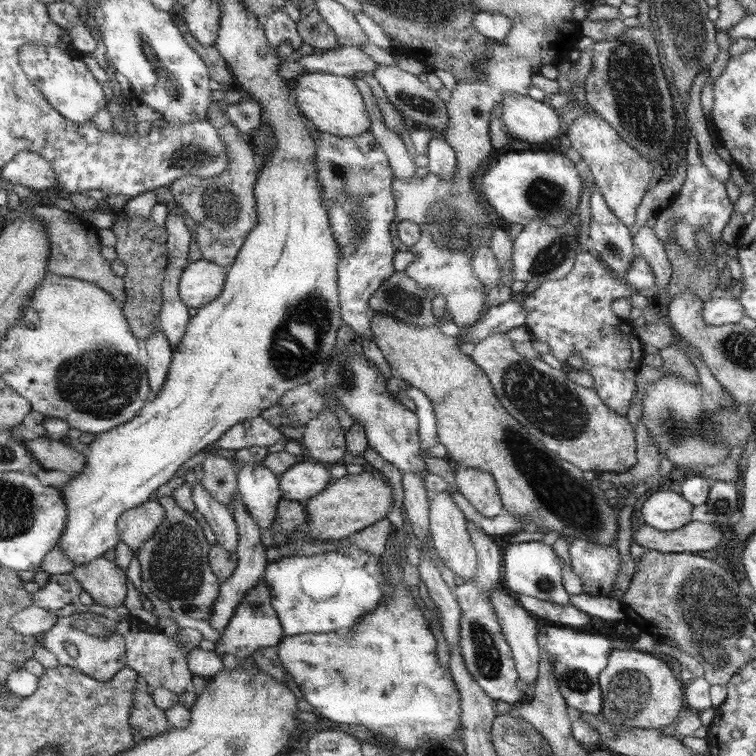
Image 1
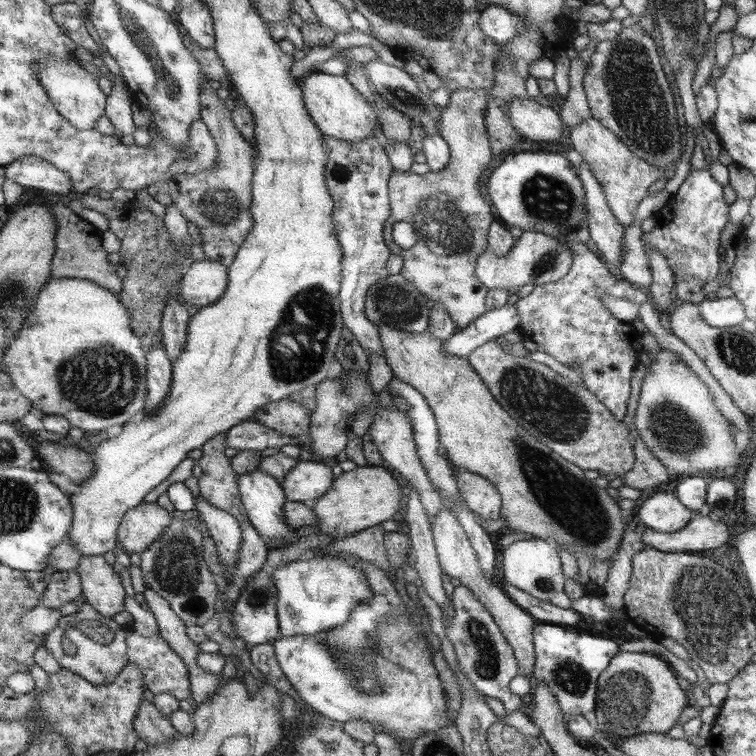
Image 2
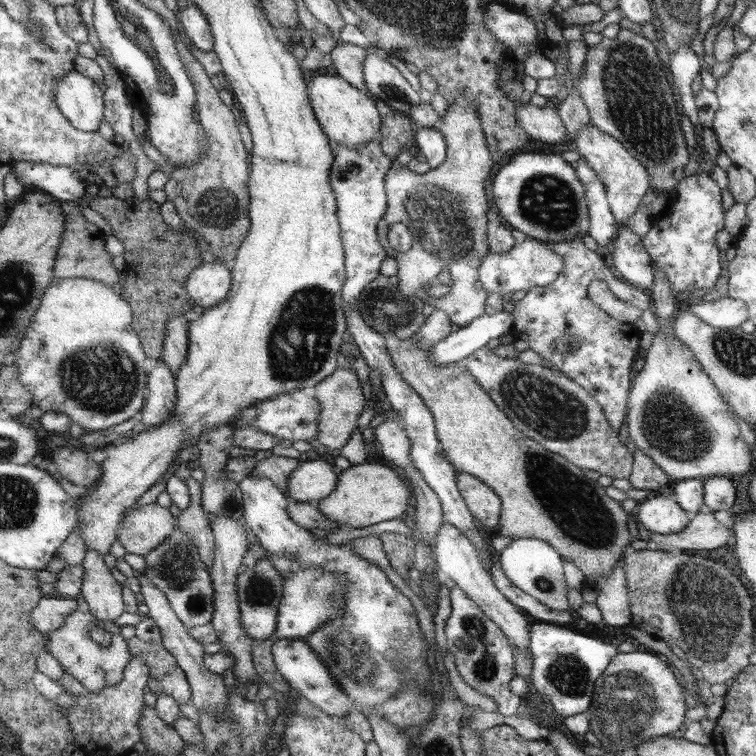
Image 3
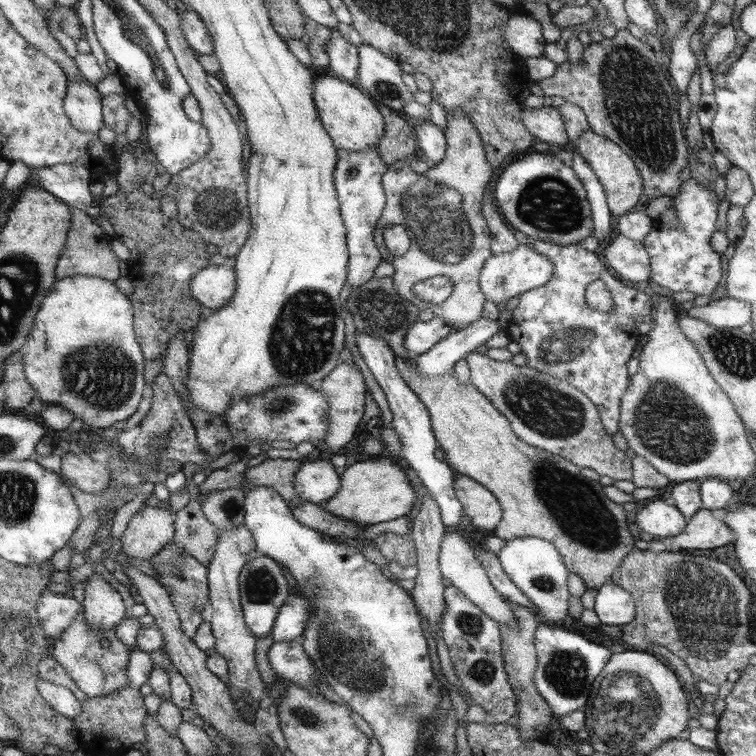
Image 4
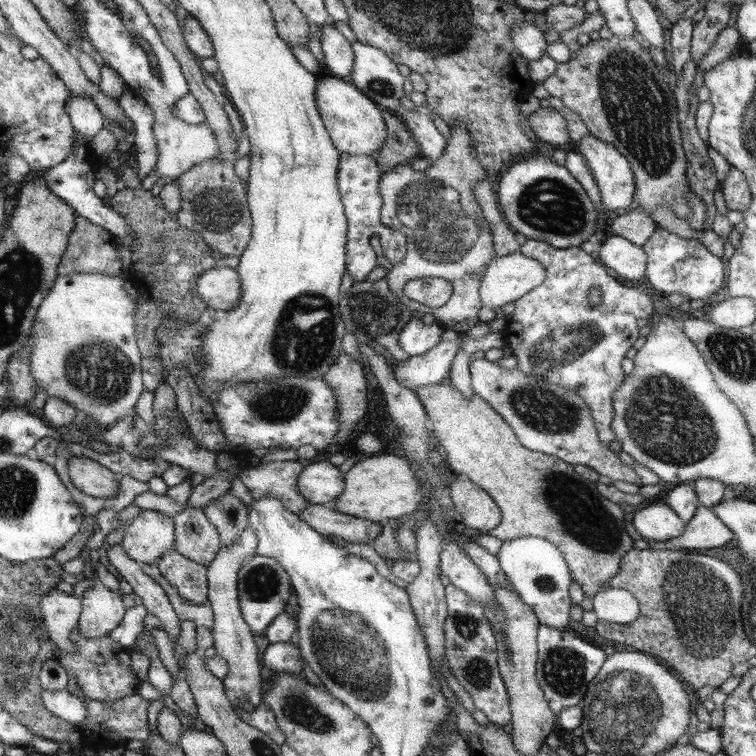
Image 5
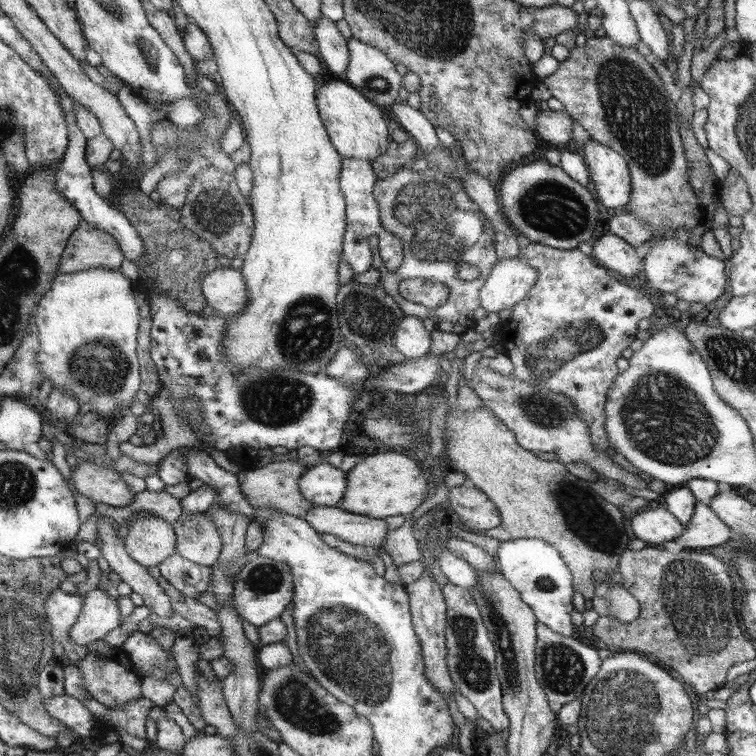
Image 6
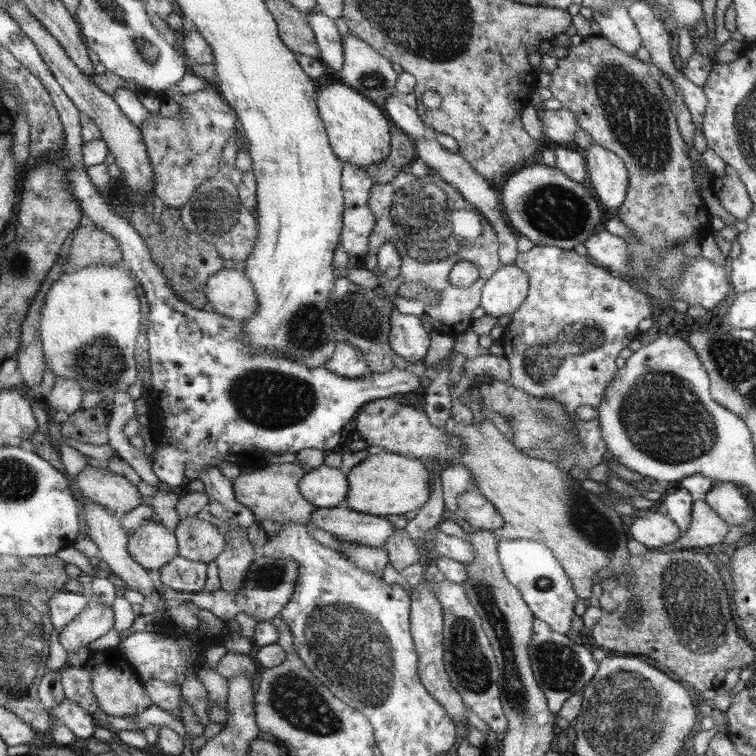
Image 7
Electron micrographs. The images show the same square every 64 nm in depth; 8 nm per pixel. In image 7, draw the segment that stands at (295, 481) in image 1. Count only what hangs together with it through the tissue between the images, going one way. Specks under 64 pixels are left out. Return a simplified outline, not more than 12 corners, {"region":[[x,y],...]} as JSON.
{"region":[[321,464],[299,492],[317,508],[337,508],[349,482]]}

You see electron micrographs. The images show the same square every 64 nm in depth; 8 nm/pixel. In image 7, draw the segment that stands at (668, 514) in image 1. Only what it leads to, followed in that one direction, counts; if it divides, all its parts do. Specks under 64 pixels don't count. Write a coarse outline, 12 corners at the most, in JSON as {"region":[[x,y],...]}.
{"region":[[657,506],[631,522],[647,550],[671,548],[681,528]]}

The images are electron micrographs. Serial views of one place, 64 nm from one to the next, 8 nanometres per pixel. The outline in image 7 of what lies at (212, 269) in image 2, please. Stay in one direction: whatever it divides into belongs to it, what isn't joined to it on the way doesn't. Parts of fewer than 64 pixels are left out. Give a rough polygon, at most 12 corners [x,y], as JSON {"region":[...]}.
{"region":[[223,268],[205,280],[213,312],[235,322],[257,310],[247,274]]}

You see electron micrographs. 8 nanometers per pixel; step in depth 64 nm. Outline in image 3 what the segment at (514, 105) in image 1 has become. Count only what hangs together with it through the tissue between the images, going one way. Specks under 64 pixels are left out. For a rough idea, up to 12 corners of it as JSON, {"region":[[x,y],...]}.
{"region":[[515,102],[515,120],[533,142],[557,144],[565,126],[555,104]]}

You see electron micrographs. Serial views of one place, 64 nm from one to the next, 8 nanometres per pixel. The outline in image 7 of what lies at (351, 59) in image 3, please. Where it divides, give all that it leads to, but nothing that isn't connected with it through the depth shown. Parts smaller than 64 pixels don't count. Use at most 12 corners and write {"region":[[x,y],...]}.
{"region":[[309,14],[321,64],[339,74],[343,36],[335,20]]}

